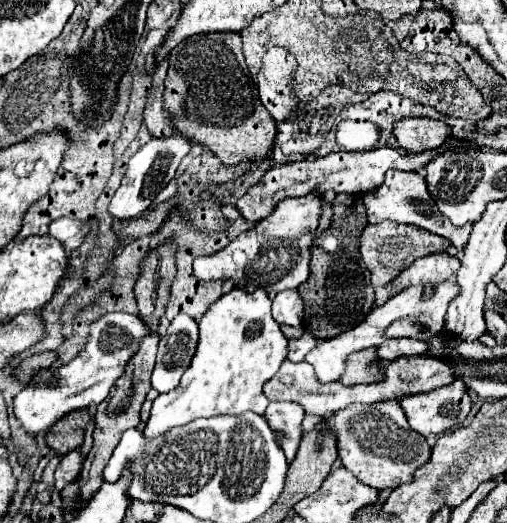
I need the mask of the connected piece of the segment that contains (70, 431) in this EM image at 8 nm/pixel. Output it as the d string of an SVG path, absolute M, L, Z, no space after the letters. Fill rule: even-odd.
M78 410L66 414L62 420L58 420L48 432L46 432L46 444L56 454L64 456L82 444L82 434L86 428L86 422L90 420L88 410Z

